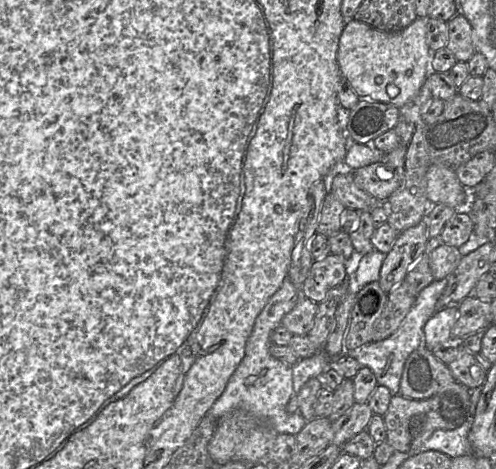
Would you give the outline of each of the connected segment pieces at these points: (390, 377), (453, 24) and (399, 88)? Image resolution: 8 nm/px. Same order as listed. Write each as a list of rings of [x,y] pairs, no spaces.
[[[447,279],[433,281],[417,296],[416,301],[399,328],[388,338],[371,342],[346,354],[357,360],[362,367],[368,367],[374,373],[377,383],[387,387],[394,395],[400,394],[400,380],[409,355],[423,345],[424,326],[437,311],[437,303],[447,285]]]
[[[458,12],[447,22],[448,42],[446,48],[449,49],[459,62],[467,63],[475,53],[472,42],[472,27],[468,19]]]
[[[416,18],[403,30],[393,32],[379,31],[356,20],[346,22],[338,45],[337,63],[342,78],[350,83],[360,99],[400,108],[419,93],[431,72],[432,51],[426,39],[427,19]]]

